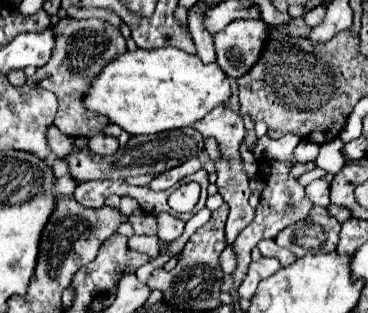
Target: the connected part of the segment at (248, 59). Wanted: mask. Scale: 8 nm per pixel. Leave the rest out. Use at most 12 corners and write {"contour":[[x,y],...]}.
{"contour":[[235,20],[213,36],[231,78],[249,72],[267,40],[263,20]]}

